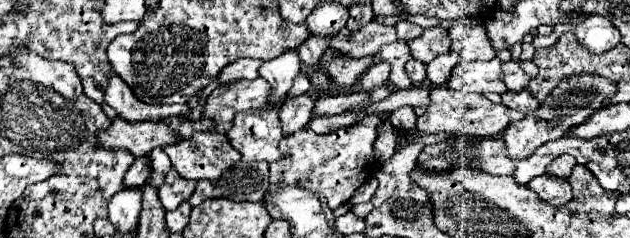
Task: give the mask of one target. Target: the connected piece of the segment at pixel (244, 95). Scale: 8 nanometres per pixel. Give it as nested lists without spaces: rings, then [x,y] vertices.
[[[263,78],[251,82],[231,82],[231,86],[217,86],[203,108],[203,116],[211,118],[215,132],[227,134],[237,112],[263,110],[267,106],[269,84]]]

